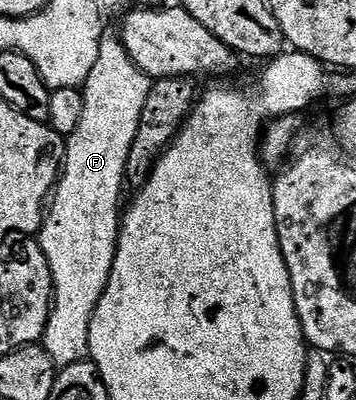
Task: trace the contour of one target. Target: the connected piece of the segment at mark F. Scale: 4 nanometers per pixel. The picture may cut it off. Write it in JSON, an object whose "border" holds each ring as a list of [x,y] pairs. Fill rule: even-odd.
{"border":[[[111,30],[104,31],[101,38],[101,50],[97,63],[93,65],[93,70],[89,70],[89,78],[83,83],[81,89],[85,98],[85,110],[81,114],[81,122],[77,125],[77,130],[73,130],[73,134],[66,137],[65,151],[63,153],[63,167],[59,173],[59,183],[55,186],[55,191],[49,201],[49,207],[46,209],[43,218],[43,227],[37,233],[37,242],[41,246],[41,250],[45,254],[45,258],[49,262],[49,270],[53,274],[53,282],[55,283],[55,299],[51,301],[51,317],[47,323],[47,329],[41,341],[41,347],[47,351],[49,358],[53,358],[56,369],[68,368],[77,362],[88,359],[89,356],[89,326],[93,314],[97,310],[97,306],[101,302],[101,294],[105,294],[105,286],[109,282],[109,274],[113,270],[113,258],[117,250],[117,242],[119,241],[119,226],[121,223],[121,204],[119,208],[119,199],[123,196],[123,188],[125,189],[125,181],[127,179],[127,163],[129,162],[129,150],[133,150],[133,138],[137,138],[137,126],[141,126],[141,110],[145,110],[145,102],[149,102],[149,90],[153,81],[151,77],[146,76],[140,68],[127,56],[124,41],[118,35],[116,37]]]}

